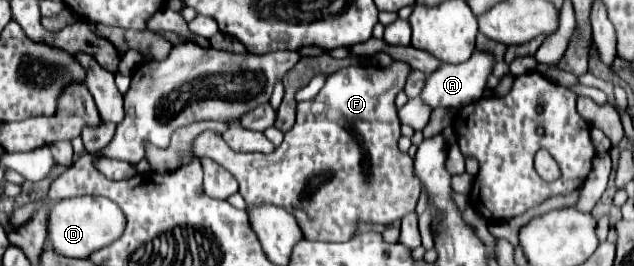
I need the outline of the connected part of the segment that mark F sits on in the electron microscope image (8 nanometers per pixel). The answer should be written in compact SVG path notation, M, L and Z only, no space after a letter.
M395 59L387 67L345 67L327 77L327 83L317 97L297 105L297 121L285 133L281 147L277 147L273 153L237 153L215 131L203 131L197 139L193 139L193 155L209 157L221 167L229 169L229 173L233 173L239 181L239 193L247 201L247 207L257 203L283 205L295 215L305 239L341 243L359 233L357 223L361 221L391 225L415 211L421 193L419 179L413 179L413 159L407 153L401 153L397 147L401 131L395 95L405 87L411 71L413 69L409 63Z

